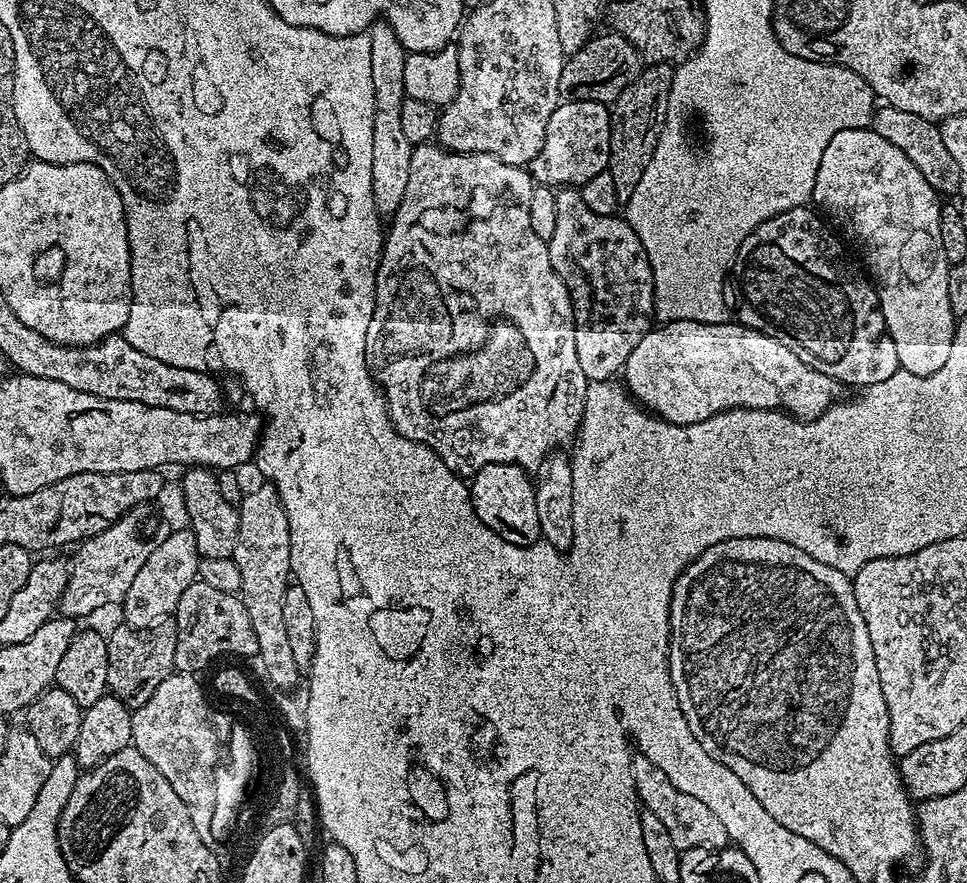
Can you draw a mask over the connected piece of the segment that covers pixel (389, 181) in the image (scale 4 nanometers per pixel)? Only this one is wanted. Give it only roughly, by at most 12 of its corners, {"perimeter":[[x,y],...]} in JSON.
{"perimeter":[[368,29],[370,182],[377,217],[402,206],[413,145],[402,130],[402,42]]}

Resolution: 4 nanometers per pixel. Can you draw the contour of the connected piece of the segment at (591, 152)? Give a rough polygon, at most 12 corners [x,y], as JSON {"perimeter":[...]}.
{"perimeter":[[561,102],[531,162],[553,190],[610,162],[609,105]]}

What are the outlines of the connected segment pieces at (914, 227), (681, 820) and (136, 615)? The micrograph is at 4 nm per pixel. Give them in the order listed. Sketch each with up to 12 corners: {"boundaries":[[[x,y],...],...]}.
{"boundaries":[[[838,130],[812,200],[852,228],[901,369],[946,363],[926,178]],[[643,754],[630,771],[641,805],[681,853],[729,847],[724,820]],[[181,526],[152,549],[122,601],[129,628],[159,628],[200,575]]]}

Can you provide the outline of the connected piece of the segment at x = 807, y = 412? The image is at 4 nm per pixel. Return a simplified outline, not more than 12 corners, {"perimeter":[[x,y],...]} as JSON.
{"perimeter":[[672,318],[623,376],[675,427],[722,412],[813,420],[834,403],[790,346]]}

